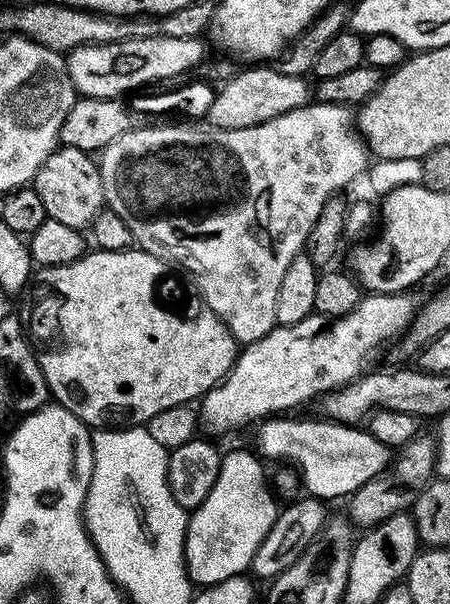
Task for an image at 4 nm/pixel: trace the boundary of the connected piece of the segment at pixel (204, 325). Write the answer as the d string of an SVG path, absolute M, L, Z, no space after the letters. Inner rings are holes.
M138 249L130 251L88 250L80 259L69 265L38 268L30 280L30 291L29 335L37 348L41 373L45 373L45 381L51 390L51 399L58 406L69 409L69 413L76 415L81 422L87 424L88 428L137 427L145 425L149 417L154 417L156 413L162 413L164 409L170 409L173 405L194 404L202 400L208 391L218 387L223 382L223 378L231 372L232 365L235 364L237 344L235 338L229 333L229 329L219 320L219 315L213 313L213 309L209 309L209 305L203 300L198 290L193 289L192 284L172 264L158 259L156 255L151 255L148 251Z

